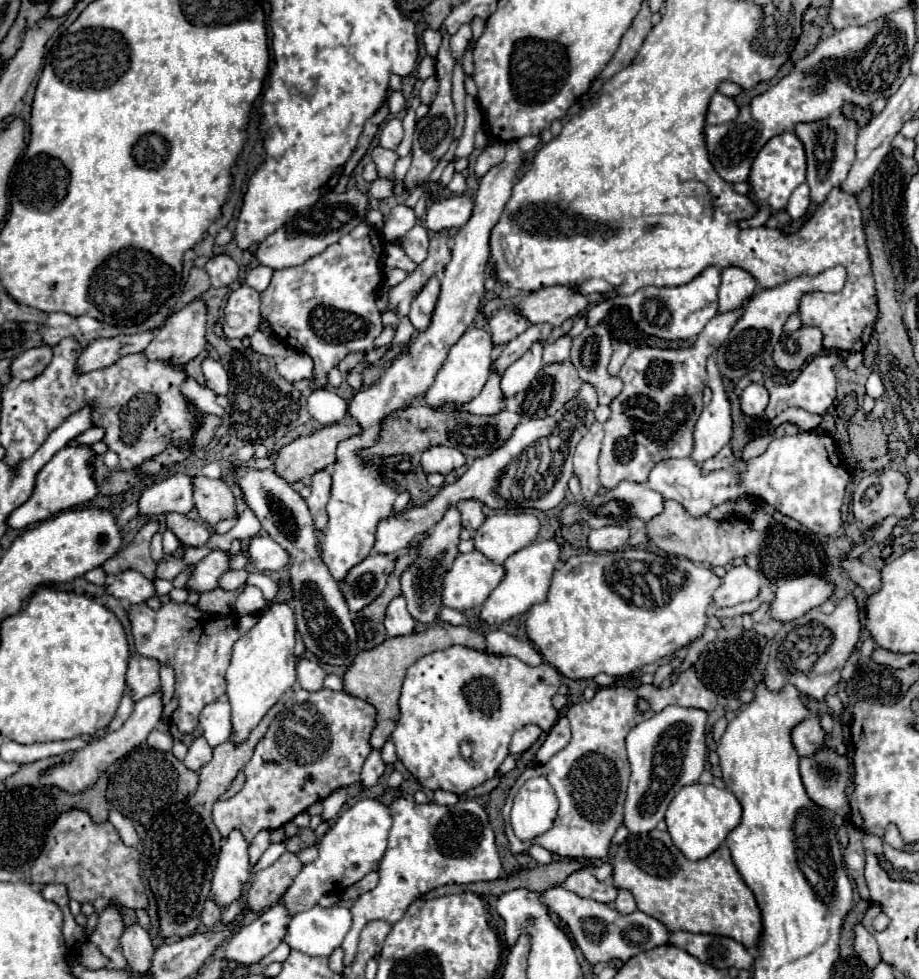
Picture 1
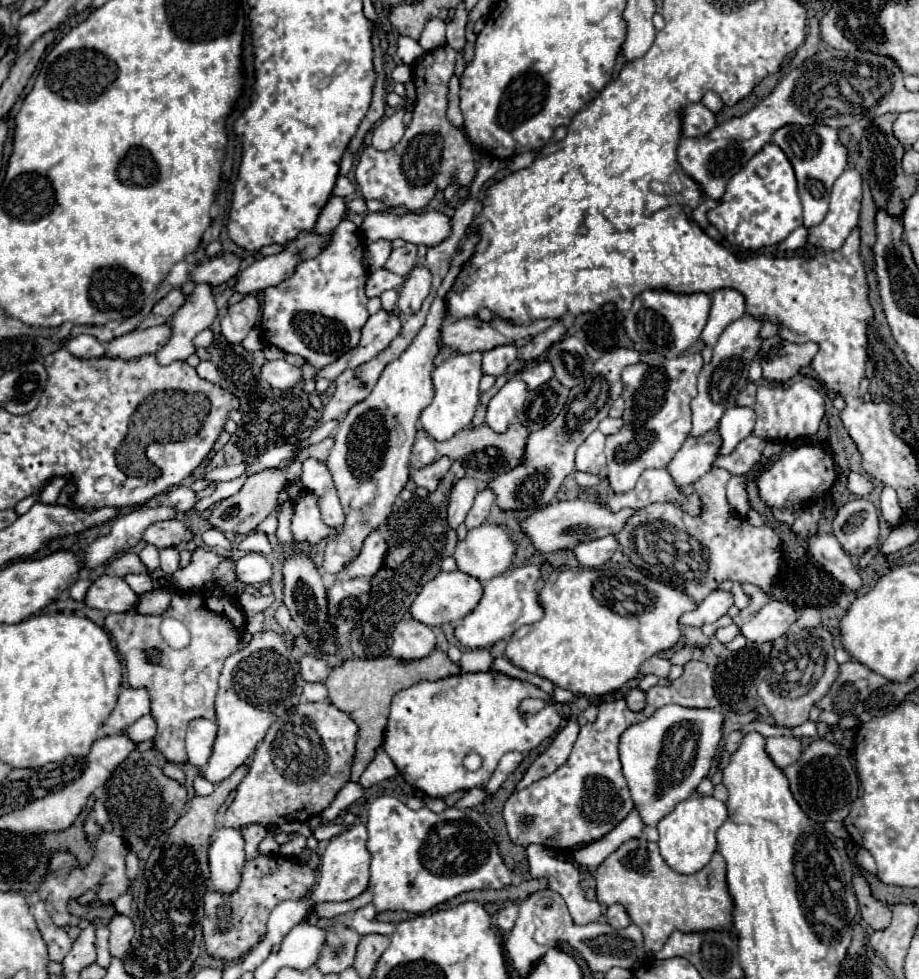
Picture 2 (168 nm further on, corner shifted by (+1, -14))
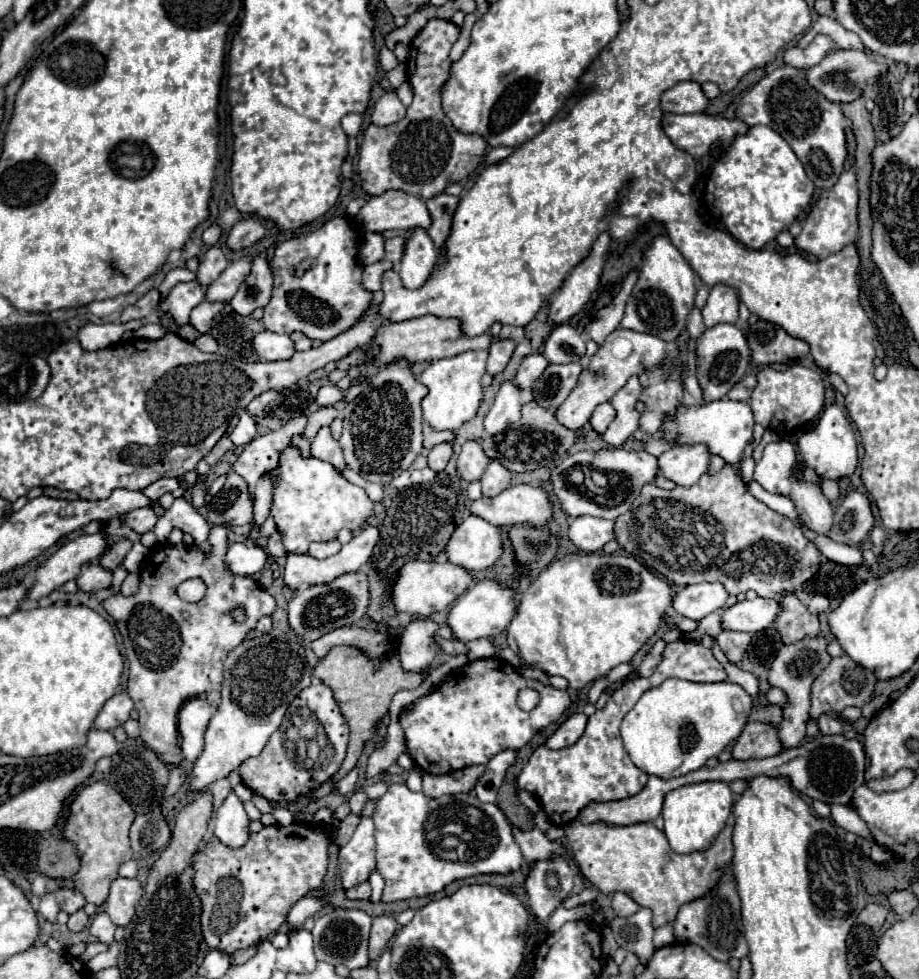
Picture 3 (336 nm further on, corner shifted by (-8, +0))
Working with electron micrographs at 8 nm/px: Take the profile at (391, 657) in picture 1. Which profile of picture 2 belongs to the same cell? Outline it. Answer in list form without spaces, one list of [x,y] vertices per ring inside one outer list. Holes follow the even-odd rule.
[[[434,650],[428,658],[420,658],[416,662],[404,662],[394,656],[386,658],[376,658],[376,660],[348,660],[340,668],[334,668],[326,680],[326,688],[330,694],[330,702],[342,710],[348,712],[350,718],[360,726],[358,732],[358,746],[356,746],[356,756],[352,764],[352,782],[360,780],[360,774],[368,768],[372,758],[376,756],[378,748],[382,746],[384,740],[384,730],[388,724],[388,714],[390,714],[390,702],[396,692],[402,688],[408,688],[420,680],[436,680],[452,674],[460,674],[462,668],[460,664],[454,664],[448,654],[442,650]]]

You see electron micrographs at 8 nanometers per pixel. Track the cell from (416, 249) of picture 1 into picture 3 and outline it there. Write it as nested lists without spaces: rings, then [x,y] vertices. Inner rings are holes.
[[[387,238],[385,240],[385,260],[399,264],[401,256],[403,256],[403,248],[405,248],[405,240],[403,238]]]

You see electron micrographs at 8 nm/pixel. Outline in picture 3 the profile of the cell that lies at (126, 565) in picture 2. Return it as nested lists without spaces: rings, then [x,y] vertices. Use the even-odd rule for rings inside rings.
[[[123,538],[123,540],[111,544],[111,546],[101,554],[99,566],[113,572],[113,570],[123,562],[123,558],[125,558],[125,554],[131,550],[131,546],[133,546],[133,542],[131,542],[129,538]]]

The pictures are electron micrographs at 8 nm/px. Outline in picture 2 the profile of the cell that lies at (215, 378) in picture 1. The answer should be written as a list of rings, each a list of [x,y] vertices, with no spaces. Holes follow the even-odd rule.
[[[208,360],[208,362],[200,362],[198,368],[196,368],[196,372],[198,372],[200,378],[204,378],[204,380],[208,380],[208,382],[212,382],[212,384],[220,384],[218,370],[216,370],[216,366],[214,366],[210,360]]]

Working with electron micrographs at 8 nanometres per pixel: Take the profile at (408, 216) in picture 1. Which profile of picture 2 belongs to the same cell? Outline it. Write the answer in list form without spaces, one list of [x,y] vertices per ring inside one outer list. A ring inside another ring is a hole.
[[[380,240],[380,242],[372,242],[372,244],[368,244],[368,246],[366,246],[366,252],[364,252],[364,260],[366,260],[368,270],[374,272],[374,270],[382,268],[382,266],[386,264],[390,252],[392,252],[392,242],[384,242],[384,240]]]

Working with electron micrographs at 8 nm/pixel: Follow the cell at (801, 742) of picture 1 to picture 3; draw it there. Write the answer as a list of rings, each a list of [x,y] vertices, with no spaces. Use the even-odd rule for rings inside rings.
[[[747,722],[741,736],[733,746],[735,760],[751,760],[751,758],[767,758],[779,754],[781,742],[777,738],[777,728],[763,722]]]

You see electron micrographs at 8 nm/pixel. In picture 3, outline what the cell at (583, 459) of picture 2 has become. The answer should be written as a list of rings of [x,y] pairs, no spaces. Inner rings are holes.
[[[605,402],[605,404],[599,404],[591,416],[591,426],[595,432],[603,434],[607,430],[607,426],[611,424],[611,420],[615,418],[615,408],[611,406],[611,402]]]

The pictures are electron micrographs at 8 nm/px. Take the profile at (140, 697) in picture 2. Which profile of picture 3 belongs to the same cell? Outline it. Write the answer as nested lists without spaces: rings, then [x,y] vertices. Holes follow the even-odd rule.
[[[119,690],[113,698],[109,698],[105,702],[105,706],[97,714],[93,726],[97,730],[113,730],[117,726],[123,726],[129,718],[131,710],[133,710],[133,700],[123,690]]]

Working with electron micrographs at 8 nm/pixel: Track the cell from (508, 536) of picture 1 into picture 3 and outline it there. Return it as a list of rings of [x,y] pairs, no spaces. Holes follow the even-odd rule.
[[[467,516],[449,538],[445,554],[467,572],[483,572],[501,556],[499,528],[479,516]]]

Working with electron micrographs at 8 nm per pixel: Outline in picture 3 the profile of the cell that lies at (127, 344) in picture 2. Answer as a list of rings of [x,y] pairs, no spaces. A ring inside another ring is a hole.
[[[197,280],[181,282],[171,290],[169,296],[165,296],[161,300],[161,308],[167,310],[179,326],[185,326],[185,324],[189,324],[191,310],[197,304],[201,304],[203,298],[205,298],[205,292],[203,292],[201,284],[197,284]]]

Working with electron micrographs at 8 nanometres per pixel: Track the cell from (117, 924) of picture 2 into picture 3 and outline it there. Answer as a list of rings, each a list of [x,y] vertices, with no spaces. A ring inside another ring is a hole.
[[[115,878],[109,886],[109,896],[105,902],[105,912],[117,926],[127,926],[135,914],[141,900],[143,886],[137,878]]]

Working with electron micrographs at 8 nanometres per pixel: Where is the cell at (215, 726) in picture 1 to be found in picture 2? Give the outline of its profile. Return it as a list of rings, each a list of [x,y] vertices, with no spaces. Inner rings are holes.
[[[206,718],[192,720],[186,732],[188,762],[198,768],[204,768],[208,764],[208,754],[212,754],[214,740],[216,740],[216,720]]]

